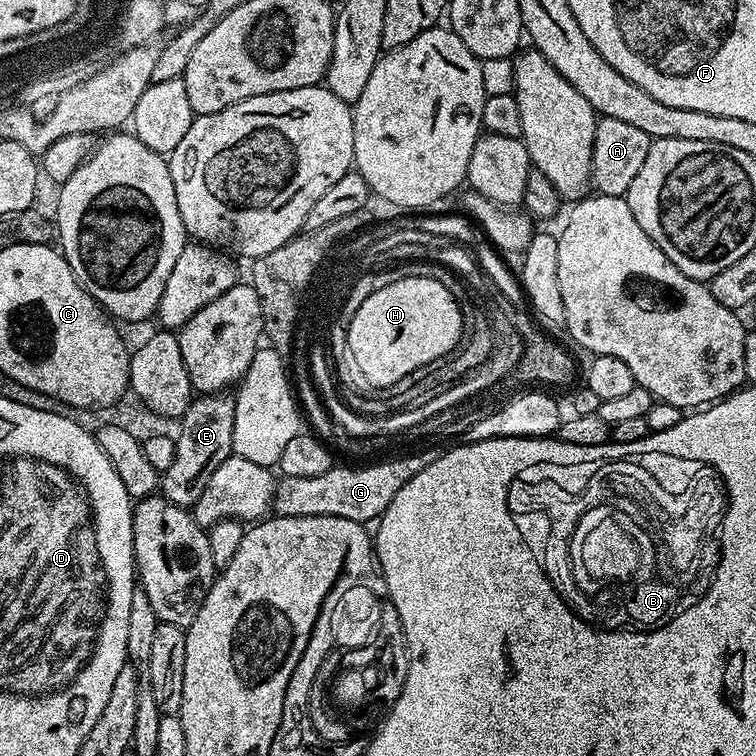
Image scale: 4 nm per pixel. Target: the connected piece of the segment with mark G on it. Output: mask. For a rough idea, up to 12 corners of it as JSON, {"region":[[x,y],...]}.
{"region":[[400,456],[283,477],[278,516],[367,525],[434,459]]}

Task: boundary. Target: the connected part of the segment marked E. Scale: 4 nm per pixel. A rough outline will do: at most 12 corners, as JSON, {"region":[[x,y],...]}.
{"region":[[200,394],[179,417],[158,485],[191,509],[233,455],[235,399]]}

